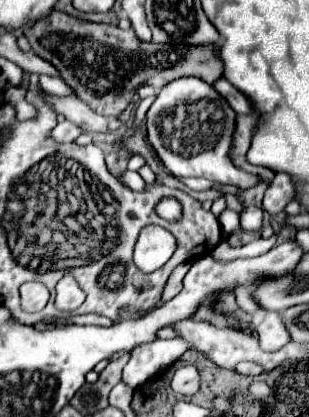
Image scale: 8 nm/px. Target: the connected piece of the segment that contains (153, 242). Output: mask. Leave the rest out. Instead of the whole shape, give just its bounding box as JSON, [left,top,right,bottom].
[134,225,176,271]

